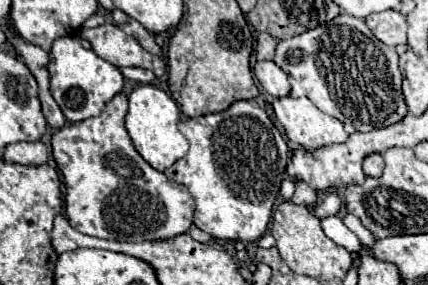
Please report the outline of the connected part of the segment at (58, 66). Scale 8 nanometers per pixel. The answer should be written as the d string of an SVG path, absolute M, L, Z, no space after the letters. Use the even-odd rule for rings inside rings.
M61 37L53 43L47 71L51 95L69 121L83 121L99 115L105 103L123 89L123 75L119 73L119 69L97 57L91 49L83 49L77 37Z

